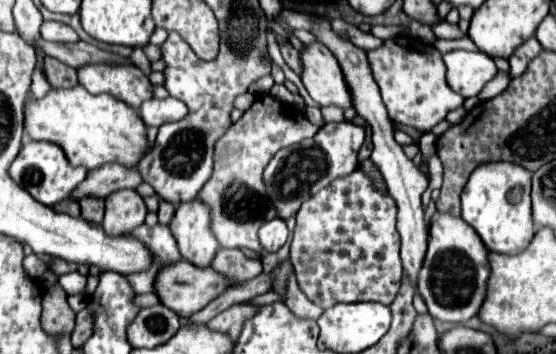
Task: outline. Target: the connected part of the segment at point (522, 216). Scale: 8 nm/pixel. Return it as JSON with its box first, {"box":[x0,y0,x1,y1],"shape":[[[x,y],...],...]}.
{"box":[462,162,536,254],"shape":[[[486,162],[472,174],[462,192],[462,218],[478,232],[484,246],[498,254],[520,254],[532,240],[536,228],[530,208],[532,172],[514,162]]]}

